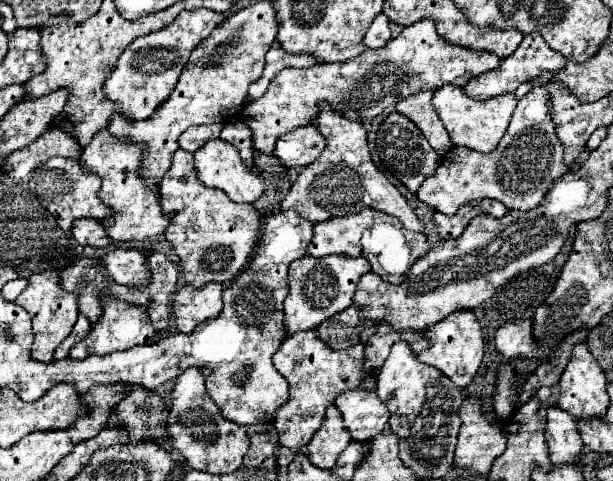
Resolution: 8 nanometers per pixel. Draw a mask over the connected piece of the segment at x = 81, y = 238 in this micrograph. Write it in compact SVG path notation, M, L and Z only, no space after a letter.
M77 219L73 223L71 235L79 245L89 245L89 247L109 245L109 239L105 237L105 229L101 229L101 223L97 219Z

